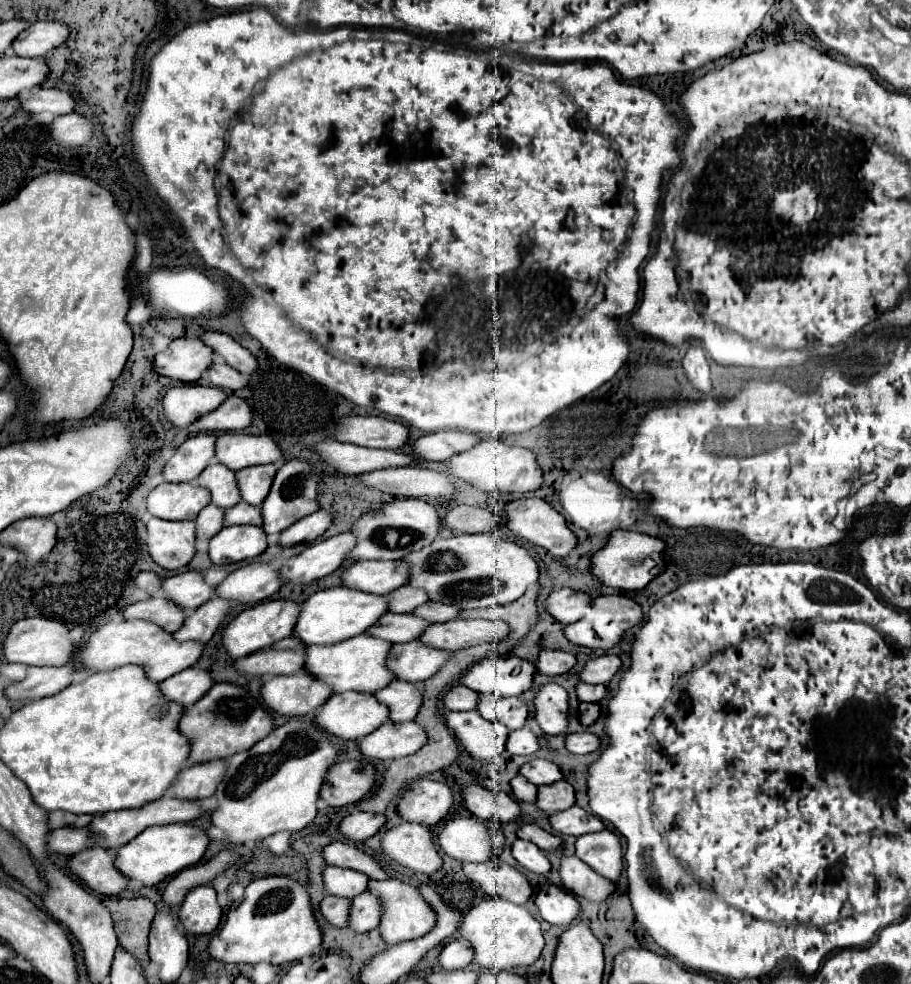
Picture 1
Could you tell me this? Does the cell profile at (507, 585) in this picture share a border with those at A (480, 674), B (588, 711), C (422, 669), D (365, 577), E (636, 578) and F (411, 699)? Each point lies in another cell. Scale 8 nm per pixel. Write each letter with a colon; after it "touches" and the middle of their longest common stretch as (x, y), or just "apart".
A: apart
B: apart
C: apart
D: touches (409, 569)
E: apart
F: apart

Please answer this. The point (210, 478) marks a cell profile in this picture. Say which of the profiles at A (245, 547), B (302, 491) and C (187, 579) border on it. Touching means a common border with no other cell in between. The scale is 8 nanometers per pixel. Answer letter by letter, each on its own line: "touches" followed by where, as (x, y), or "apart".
A: apart
B: apart
C: apart

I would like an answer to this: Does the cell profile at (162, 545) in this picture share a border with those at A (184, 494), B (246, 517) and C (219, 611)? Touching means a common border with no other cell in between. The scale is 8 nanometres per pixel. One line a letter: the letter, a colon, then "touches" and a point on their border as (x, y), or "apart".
A: touches (171, 520)
B: apart
C: apart

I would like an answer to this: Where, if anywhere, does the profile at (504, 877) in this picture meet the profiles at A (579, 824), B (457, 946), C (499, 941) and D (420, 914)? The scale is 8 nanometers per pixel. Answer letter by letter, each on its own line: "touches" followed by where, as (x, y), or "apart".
A: apart
B: apart
C: touches (508, 900)
D: apart

